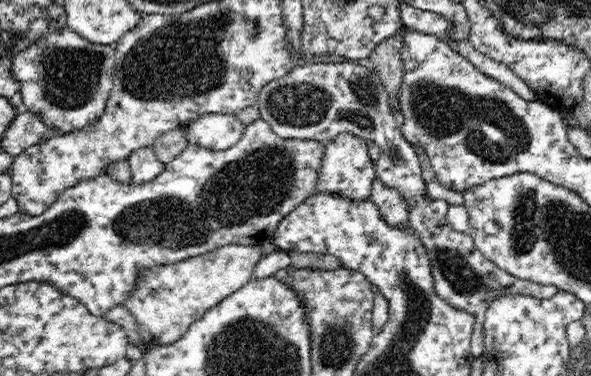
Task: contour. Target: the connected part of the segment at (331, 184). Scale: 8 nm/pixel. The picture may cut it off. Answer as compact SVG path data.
M340 134L333 140L325 142L325 154L314 193L343 193L352 199L371 197L370 187L372 187L376 173L372 166L372 159L366 150L366 142L352 134Z

